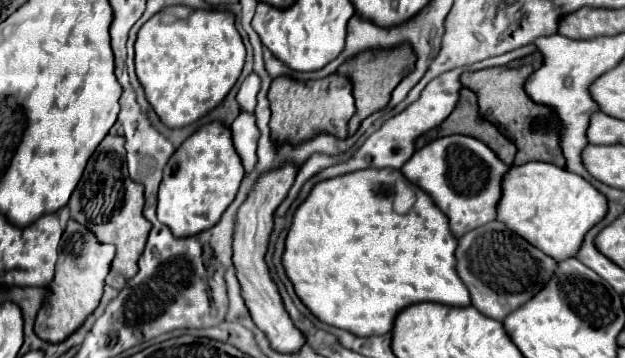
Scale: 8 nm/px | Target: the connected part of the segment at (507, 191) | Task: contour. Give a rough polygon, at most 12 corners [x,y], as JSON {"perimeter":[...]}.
{"perimeter":[[555,164],[513,166],[499,218],[557,262],[607,198]]}

